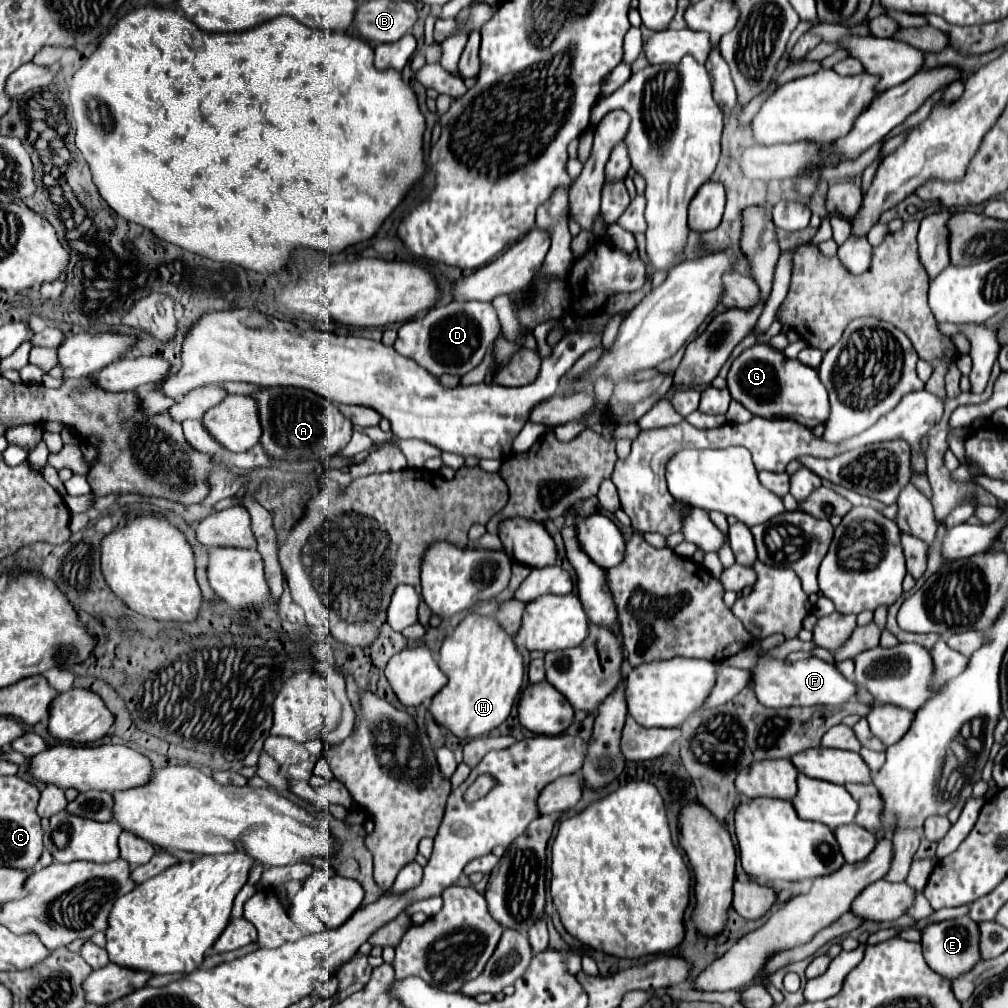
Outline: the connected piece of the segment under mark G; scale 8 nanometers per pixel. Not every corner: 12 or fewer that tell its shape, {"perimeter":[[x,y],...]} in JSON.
{"perimeter":[[769,345],[729,369],[731,397],[757,417],[827,423],[817,369]]}

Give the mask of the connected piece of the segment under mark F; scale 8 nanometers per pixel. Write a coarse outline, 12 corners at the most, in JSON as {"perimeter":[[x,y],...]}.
{"perimeter":[[763,657],[753,669],[765,707],[843,705],[857,695],[835,663]]}

